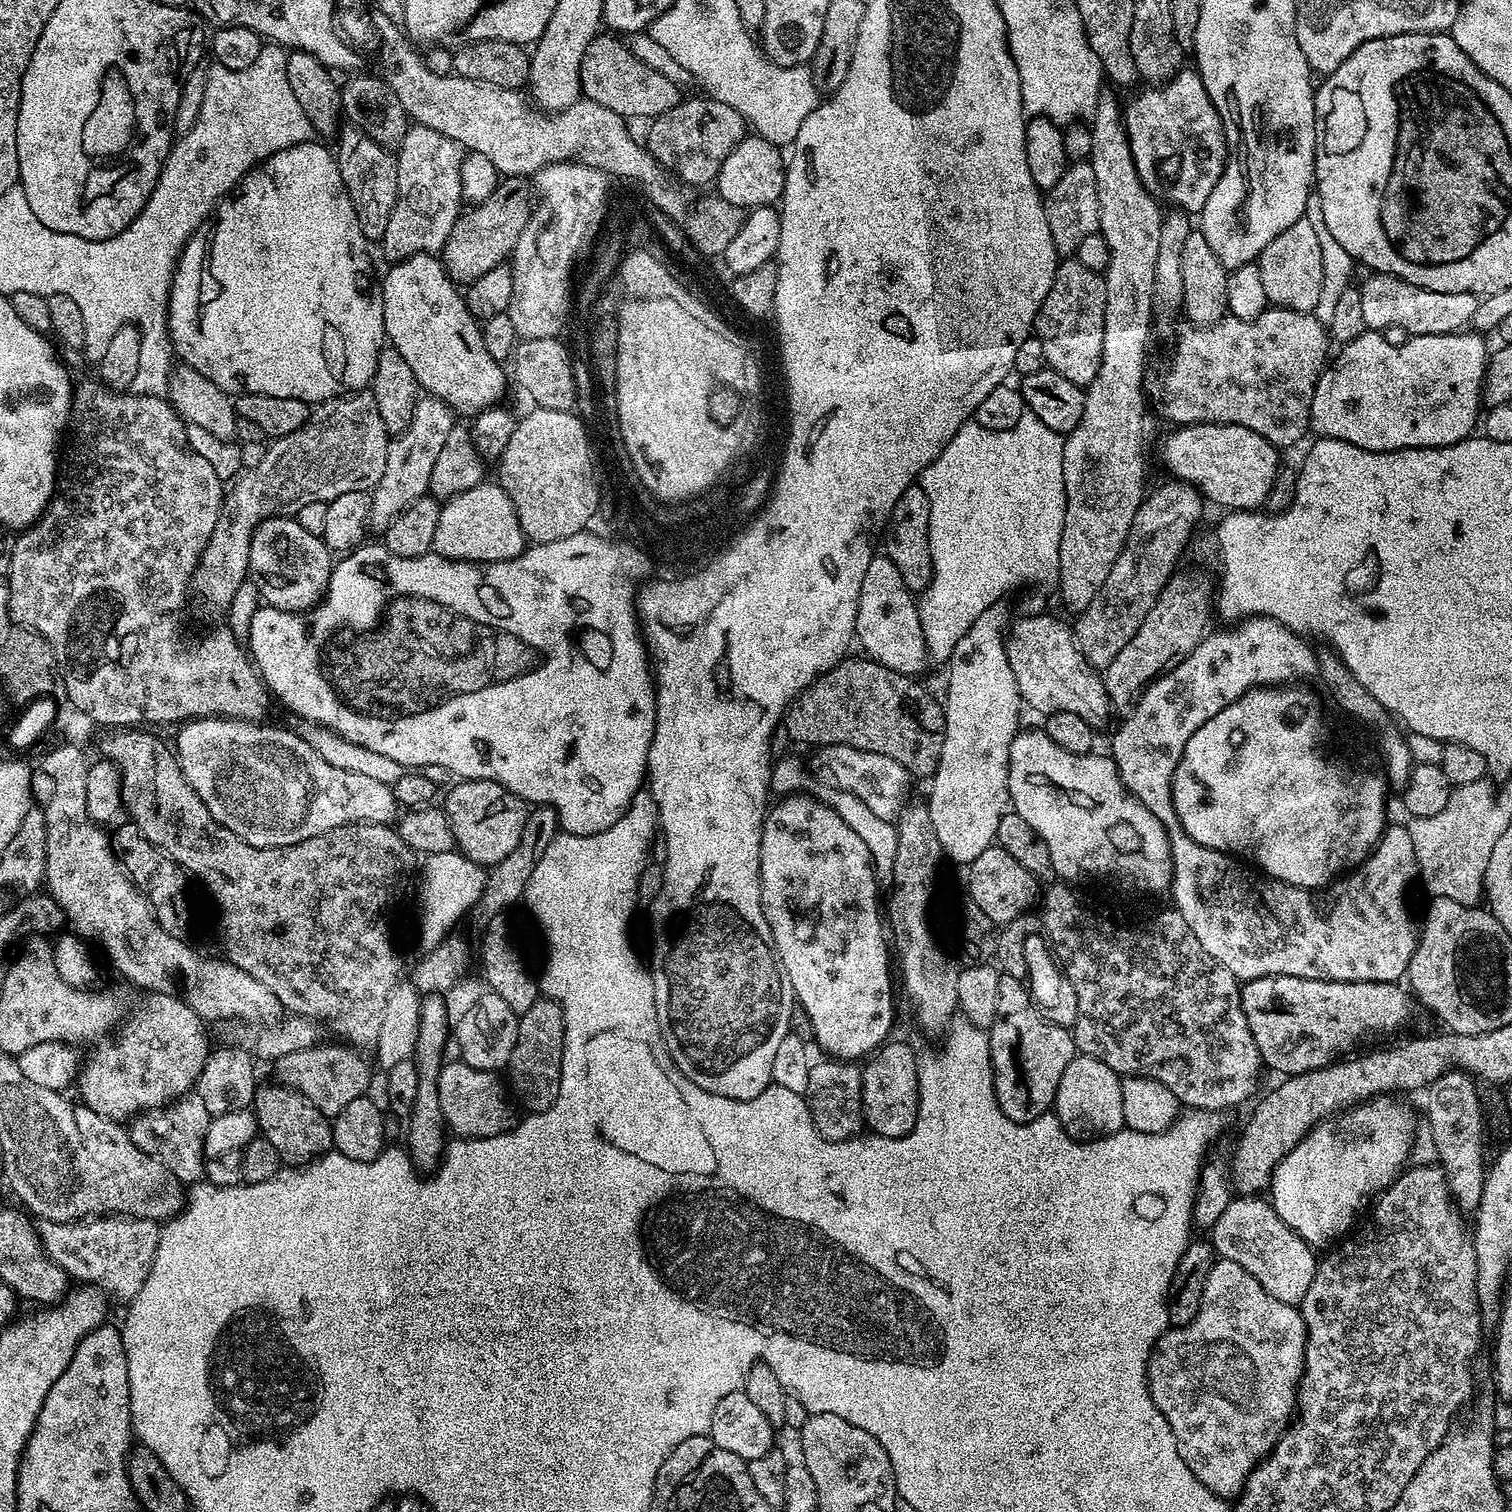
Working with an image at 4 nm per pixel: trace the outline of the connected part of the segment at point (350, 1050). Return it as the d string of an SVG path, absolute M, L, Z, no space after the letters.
M321 1042L306 1050L294 1050L294 1054L282 1054L282 1058L274 1062L275 1079L289 1088L304 1092L306 1098L310 1098L310 1102L314 1102L314 1106L318 1106L318 1110L329 1118L346 1110L354 1098L365 1095L372 1080L372 1072L364 1061L365 1053L343 1042L335 1043Z

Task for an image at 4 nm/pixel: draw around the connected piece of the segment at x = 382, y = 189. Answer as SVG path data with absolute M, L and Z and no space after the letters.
M351 126L341 127L335 140L336 165L342 174L342 182L346 186L350 202L354 206L354 214L358 214L358 226L362 226L365 241L383 241L398 194L396 157L389 149L374 142L374 138Z

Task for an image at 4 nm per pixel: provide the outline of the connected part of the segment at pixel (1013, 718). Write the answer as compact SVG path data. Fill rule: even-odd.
M1003 599L997 603L992 603L974 620L973 626L966 630L962 638L958 640L954 650L951 652L951 658L946 662L948 668L948 682L946 684L946 698L944 697L944 738L942 746L942 754L939 756L939 764L936 767L935 774L930 778L930 794L926 797L928 813L931 816L931 822L934 824L935 833L938 835L938 842L945 854L945 857L950 861L954 861L961 866L967 866L972 863L974 858L978 858L983 850L993 845L996 837L996 832L1000 820L1007 811L1009 805L1008 790L1009 790L1009 756L1010 746L1013 744L1013 739L1020 731L1020 708L1022 709L1022 701L1020 699L1020 691L1017 688L1017 682L1014 679L1014 672L1010 667L1006 629L1011 625L1012 617L1010 618L1010 608L1008 602Z

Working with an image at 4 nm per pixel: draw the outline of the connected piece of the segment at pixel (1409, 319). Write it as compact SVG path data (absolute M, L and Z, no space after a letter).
M1368 274L1359 285L1362 294L1362 314L1366 317L1366 329L1388 330L1401 328L1409 337L1433 336L1463 332L1471 325L1481 297L1469 292L1439 292L1414 286L1396 276Z

